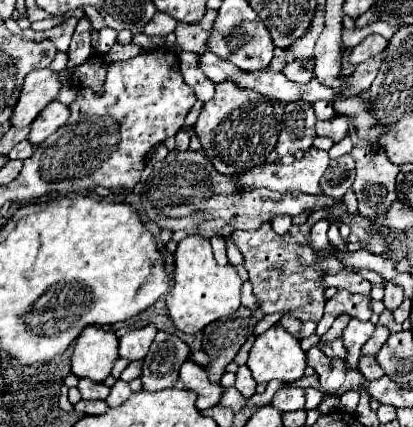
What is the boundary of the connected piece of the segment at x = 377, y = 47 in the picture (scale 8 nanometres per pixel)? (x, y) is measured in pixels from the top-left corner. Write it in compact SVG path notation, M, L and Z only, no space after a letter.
M370 35L366 37L362 43L358 43L350 53L348 53L348 63L350 65L358 65L364 63L370 57L376 57L378 53L382 53L386 49L388 41L382 35Z

